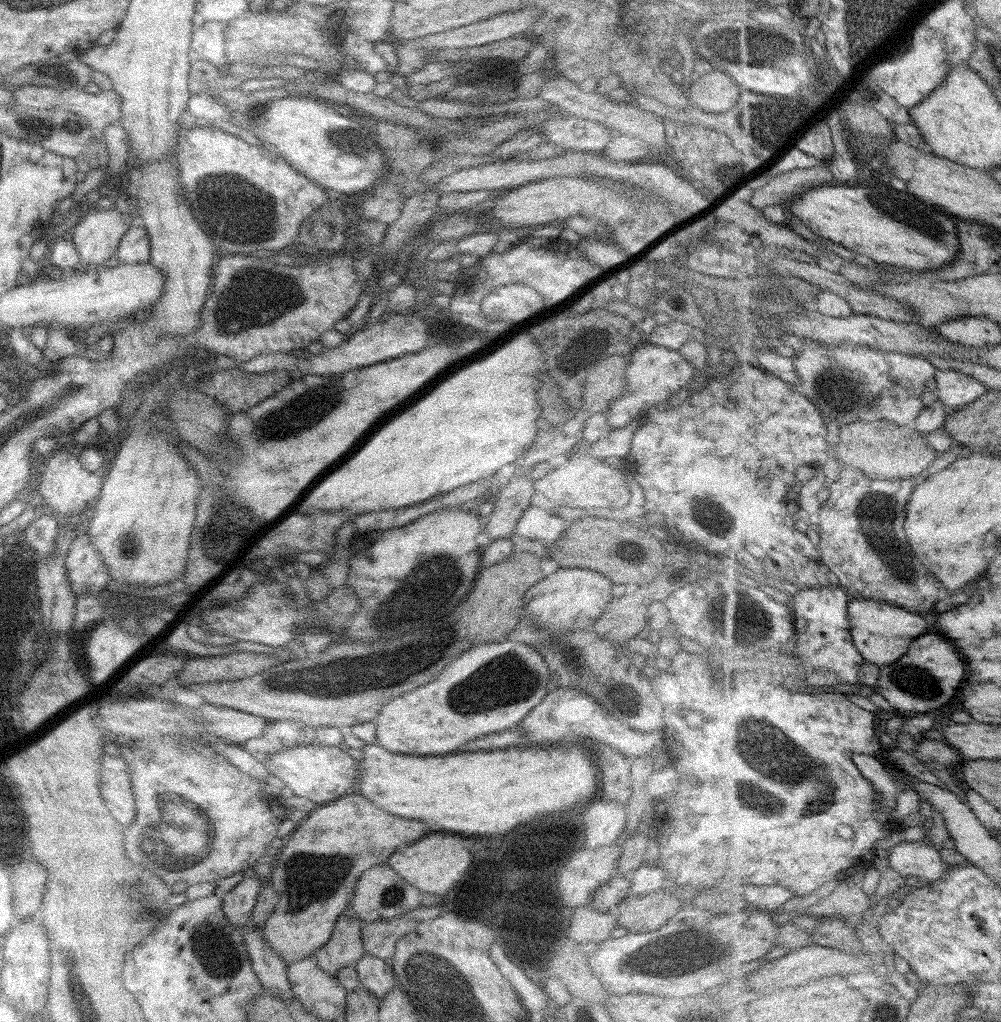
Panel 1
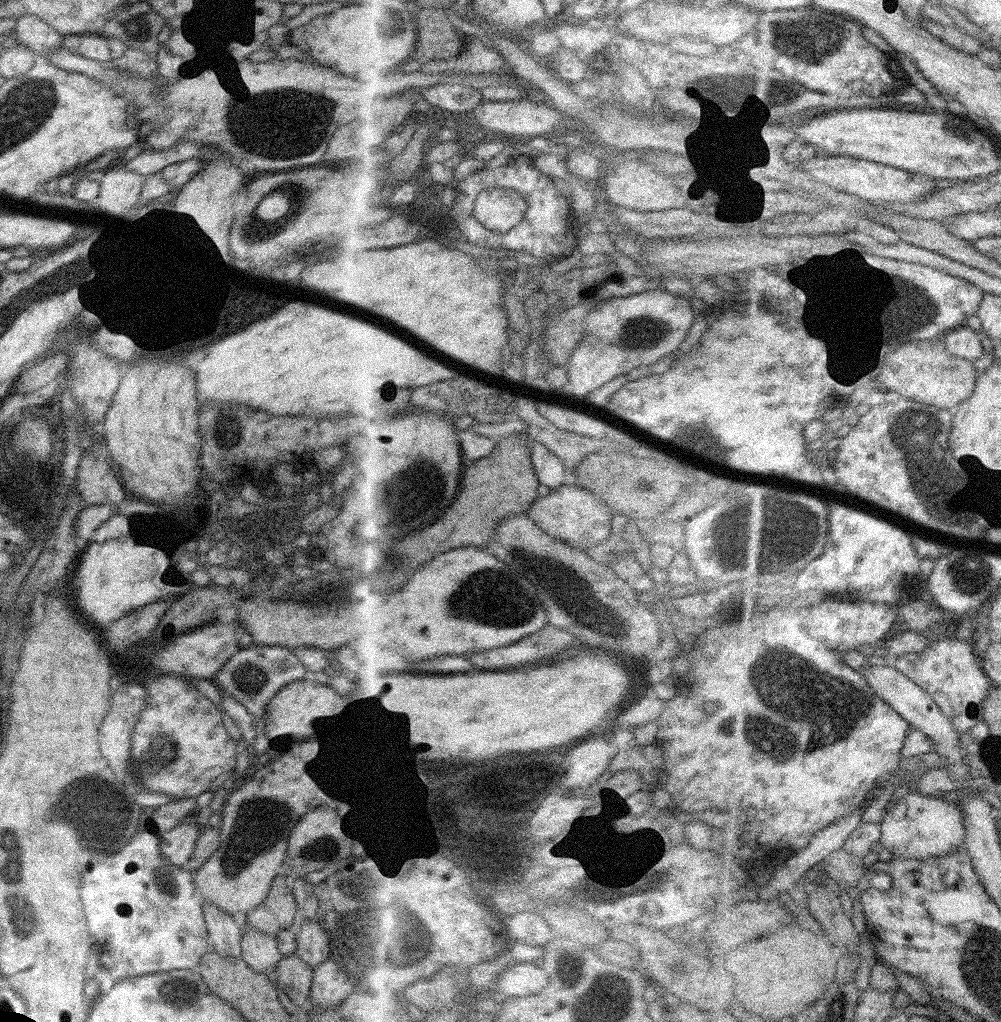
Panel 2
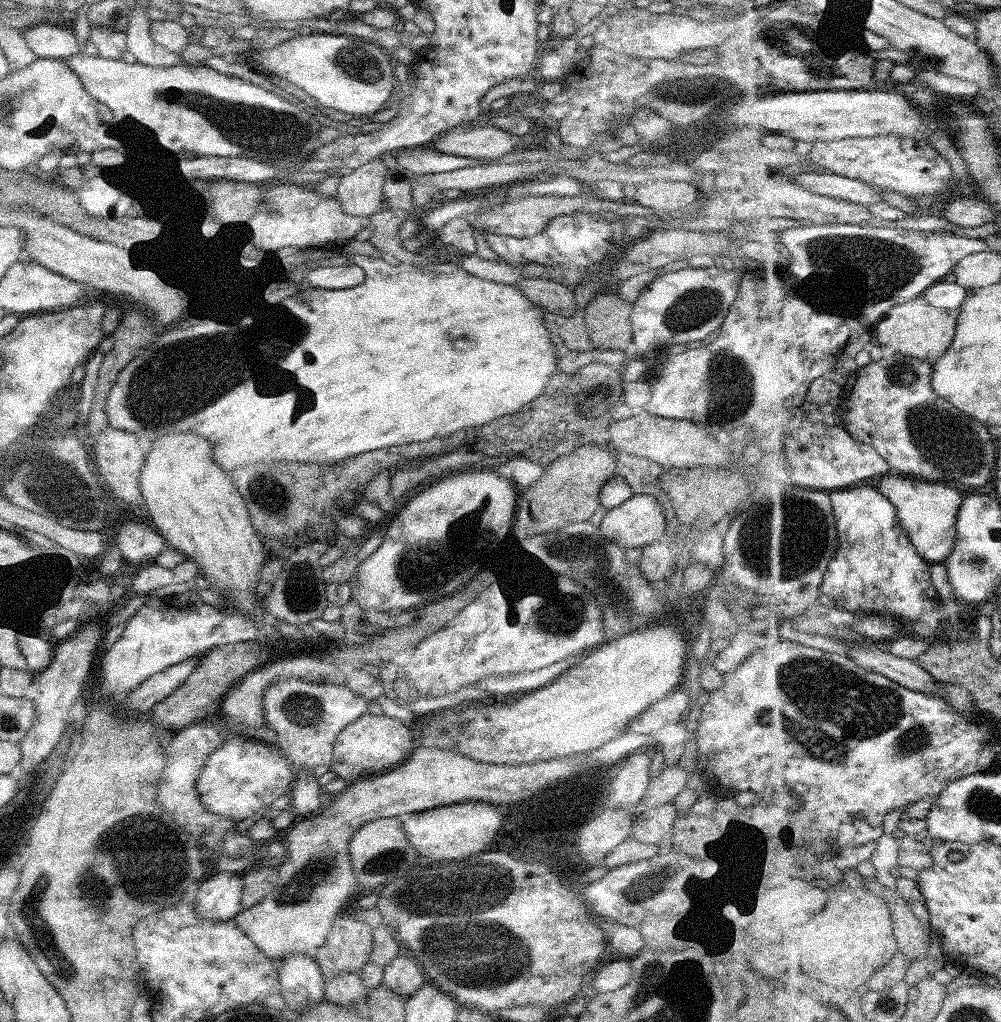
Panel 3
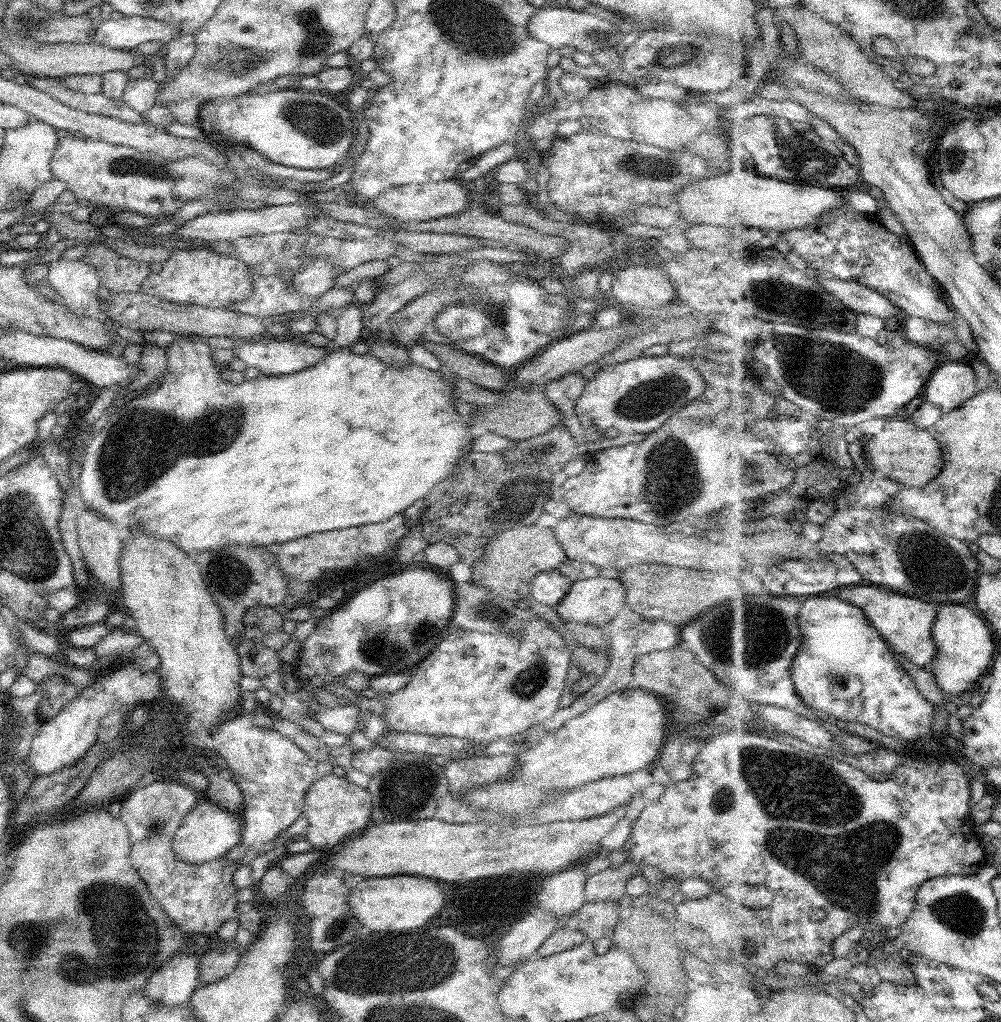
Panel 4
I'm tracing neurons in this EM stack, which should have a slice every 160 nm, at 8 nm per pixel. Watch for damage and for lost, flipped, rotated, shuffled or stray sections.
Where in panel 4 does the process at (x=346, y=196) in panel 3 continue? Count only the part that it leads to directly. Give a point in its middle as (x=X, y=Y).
(x=314, y=279)

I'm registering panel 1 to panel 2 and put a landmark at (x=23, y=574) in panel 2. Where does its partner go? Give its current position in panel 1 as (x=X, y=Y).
(x=20, y=685)

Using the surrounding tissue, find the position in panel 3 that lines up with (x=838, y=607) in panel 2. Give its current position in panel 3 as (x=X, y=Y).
(x=857, y=609)

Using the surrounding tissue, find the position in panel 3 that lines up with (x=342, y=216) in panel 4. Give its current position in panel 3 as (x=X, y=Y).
(x=382, y=155)

